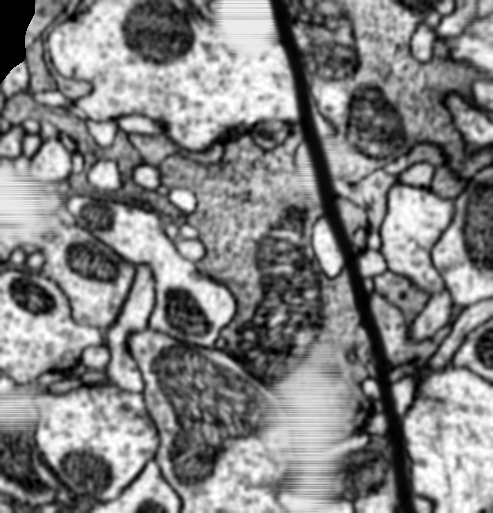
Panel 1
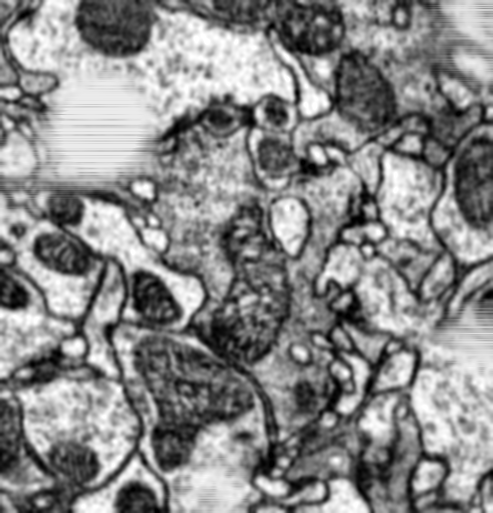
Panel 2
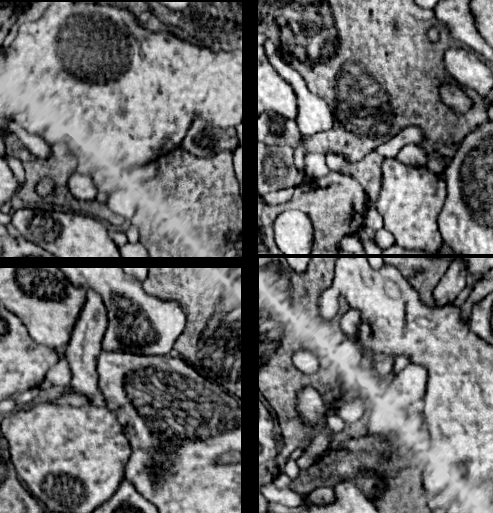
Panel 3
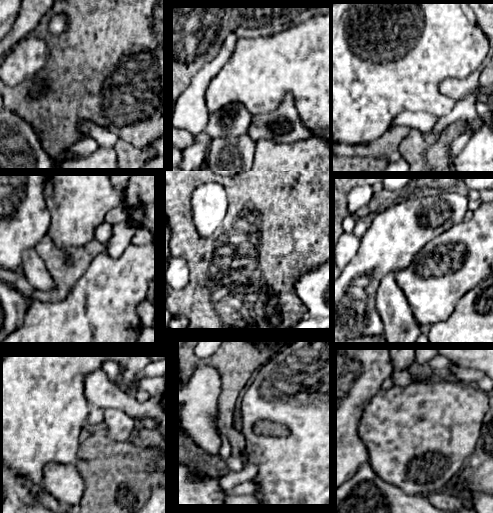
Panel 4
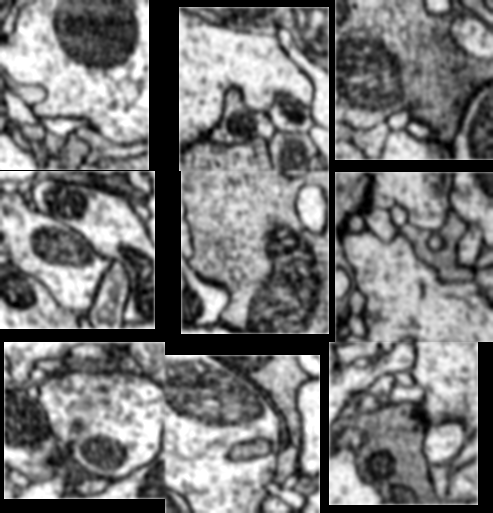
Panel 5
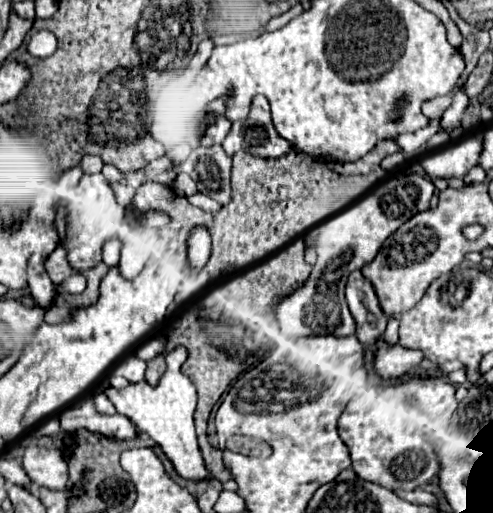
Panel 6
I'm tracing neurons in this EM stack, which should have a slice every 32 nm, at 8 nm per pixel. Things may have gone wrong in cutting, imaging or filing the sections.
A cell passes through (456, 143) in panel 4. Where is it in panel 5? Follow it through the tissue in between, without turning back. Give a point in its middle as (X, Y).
(14, 129)

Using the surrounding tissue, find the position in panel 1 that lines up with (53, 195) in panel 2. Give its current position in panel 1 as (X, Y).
(86, 202)

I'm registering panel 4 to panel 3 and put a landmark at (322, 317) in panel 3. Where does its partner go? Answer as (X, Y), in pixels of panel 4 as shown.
(181, 285)

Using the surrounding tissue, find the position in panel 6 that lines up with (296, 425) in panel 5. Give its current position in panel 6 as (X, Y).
(197, 423)

